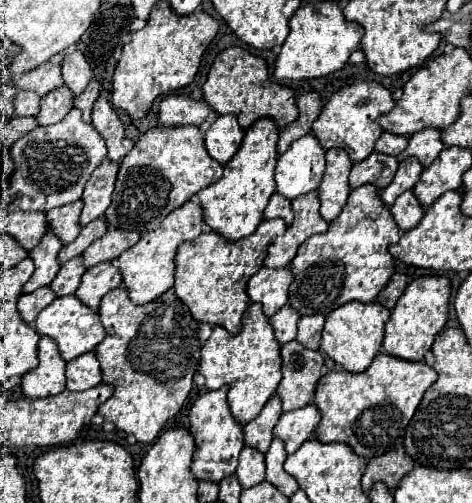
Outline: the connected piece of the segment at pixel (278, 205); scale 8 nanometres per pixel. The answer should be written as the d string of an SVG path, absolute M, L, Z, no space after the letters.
M274 194L270 198L270 204L264 210L264 218L268 218L268 220L270 218L282 218L286 224L290 224L294 220L294 212L292 212L290 204L292 204L292 200L286 200L284 196Z

